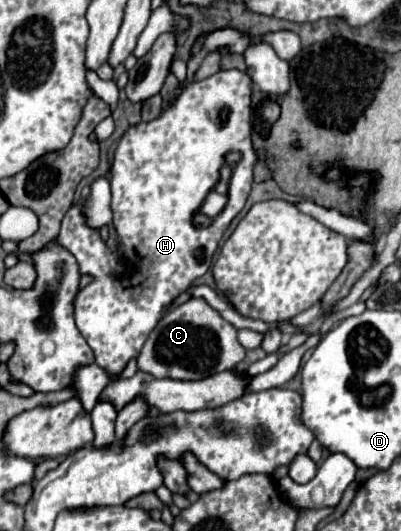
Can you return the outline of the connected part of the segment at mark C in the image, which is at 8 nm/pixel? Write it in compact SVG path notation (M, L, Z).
M190 297L186 303L170 309L158 325L152 329L150 337L146 339L140 355L138 355L138 369L156 377L156 379L204 379L222 371L236 367L246 355L246 349L238 343L238 331L230 323L226 323L216 309L212 309L204 299Z

